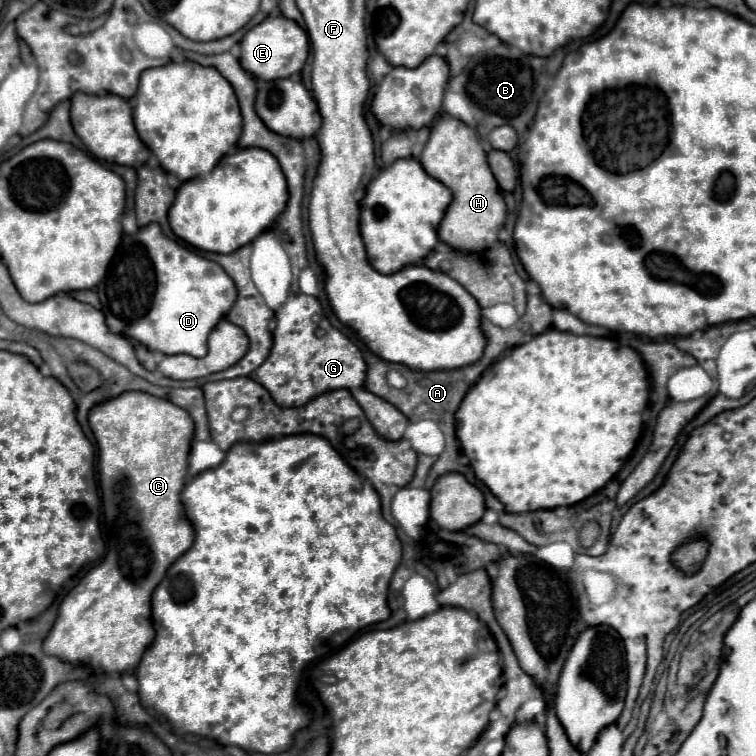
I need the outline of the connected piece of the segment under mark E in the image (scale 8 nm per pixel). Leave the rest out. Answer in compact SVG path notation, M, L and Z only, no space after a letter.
M279 15L279 17L267 17L263 23L255 25L251 31L245 33L241 41L241 67L251 73L255 79L263 81L275 81L281 77L291 77L301 71L309 55L309 41L307 33L291 19Z

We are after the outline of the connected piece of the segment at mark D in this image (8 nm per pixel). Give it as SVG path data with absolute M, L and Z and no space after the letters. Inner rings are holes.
M157 223L145 225L135 235L125 235L121 239L119 249L109 265L107 277L103 279L99 289L103 297L105 323L109 325L111 333L135 339L151 351L165 355L185 353L191 357L205 357L209 333L229 313L233 301L237 299L237 289L231 277L221 269L221 265L197 255L177 241L167 239Z

